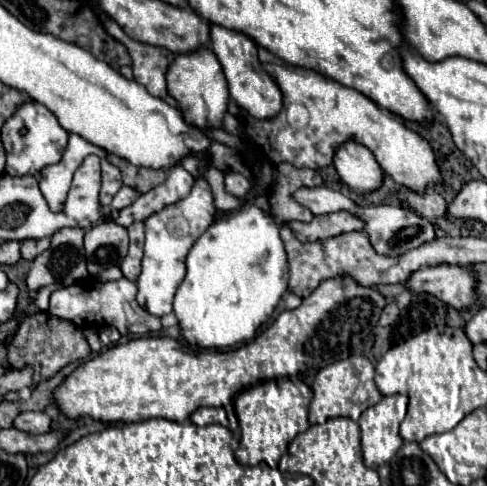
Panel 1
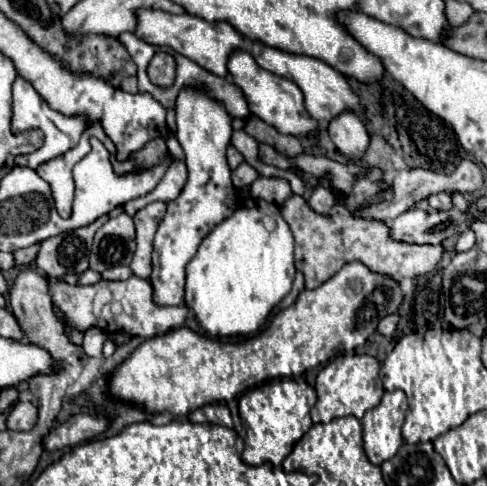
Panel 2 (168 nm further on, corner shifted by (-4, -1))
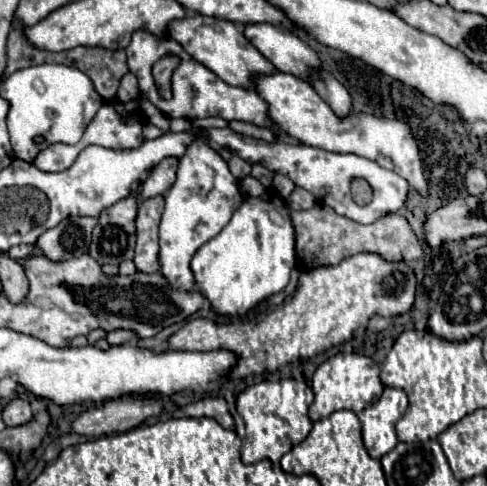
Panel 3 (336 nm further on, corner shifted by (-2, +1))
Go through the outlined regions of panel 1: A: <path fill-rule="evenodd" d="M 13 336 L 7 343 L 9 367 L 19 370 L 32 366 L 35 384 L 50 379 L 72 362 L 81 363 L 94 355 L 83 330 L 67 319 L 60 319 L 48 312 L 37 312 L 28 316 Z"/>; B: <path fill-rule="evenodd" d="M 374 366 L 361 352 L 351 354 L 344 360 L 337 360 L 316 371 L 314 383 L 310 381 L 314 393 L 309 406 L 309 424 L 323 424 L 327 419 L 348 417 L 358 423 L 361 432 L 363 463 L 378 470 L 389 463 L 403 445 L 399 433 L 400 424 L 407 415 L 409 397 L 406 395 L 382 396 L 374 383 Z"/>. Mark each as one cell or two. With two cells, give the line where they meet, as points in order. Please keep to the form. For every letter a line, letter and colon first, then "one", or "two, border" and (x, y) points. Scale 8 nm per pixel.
A: one
B: two, border (383, 396), (375, 404), (368, 406), (359, 415), (358, 421)

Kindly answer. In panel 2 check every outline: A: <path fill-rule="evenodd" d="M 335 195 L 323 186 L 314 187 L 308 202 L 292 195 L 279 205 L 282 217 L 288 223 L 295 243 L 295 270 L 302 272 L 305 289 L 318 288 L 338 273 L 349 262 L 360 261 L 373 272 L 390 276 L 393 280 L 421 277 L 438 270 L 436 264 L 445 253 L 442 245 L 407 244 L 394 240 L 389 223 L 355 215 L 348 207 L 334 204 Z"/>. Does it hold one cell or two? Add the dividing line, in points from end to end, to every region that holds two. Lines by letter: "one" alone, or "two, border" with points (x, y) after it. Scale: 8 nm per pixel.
A: two, border (307, 202), (312, 209), (320, 213), (328, 212), (334, 204)

